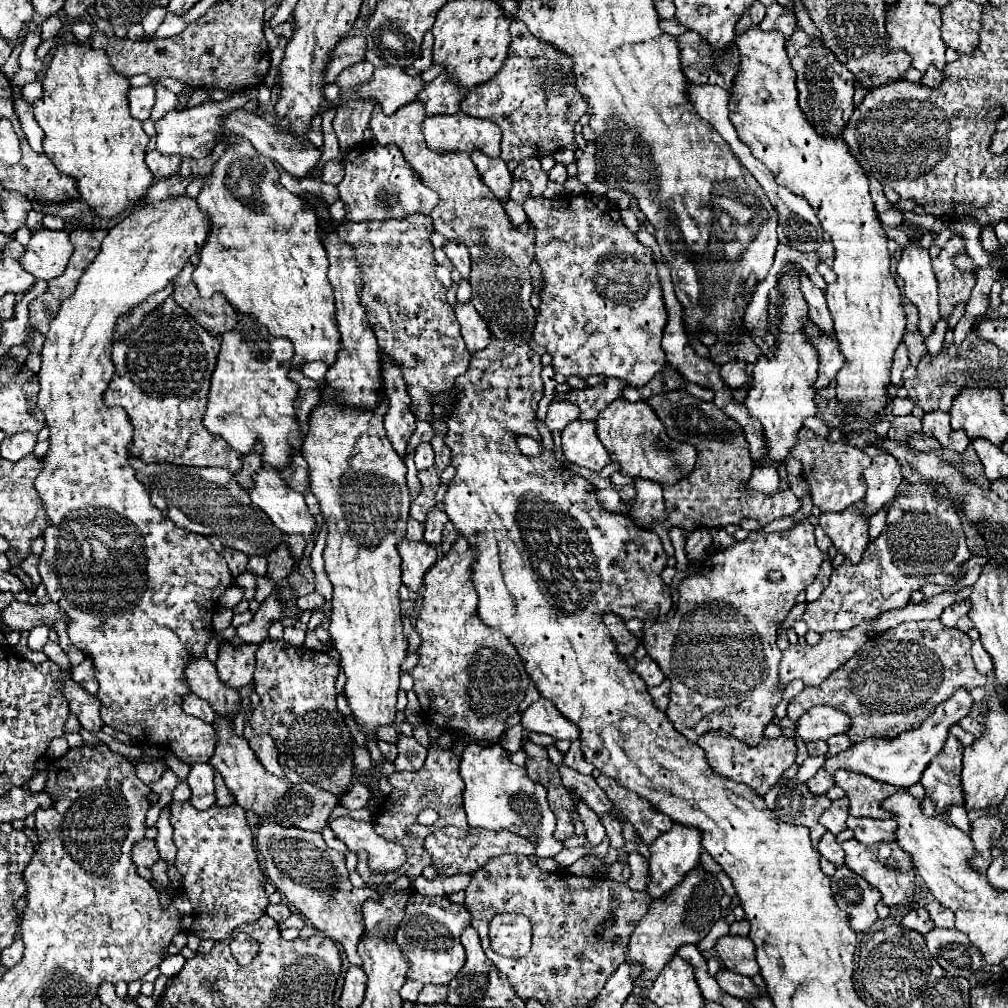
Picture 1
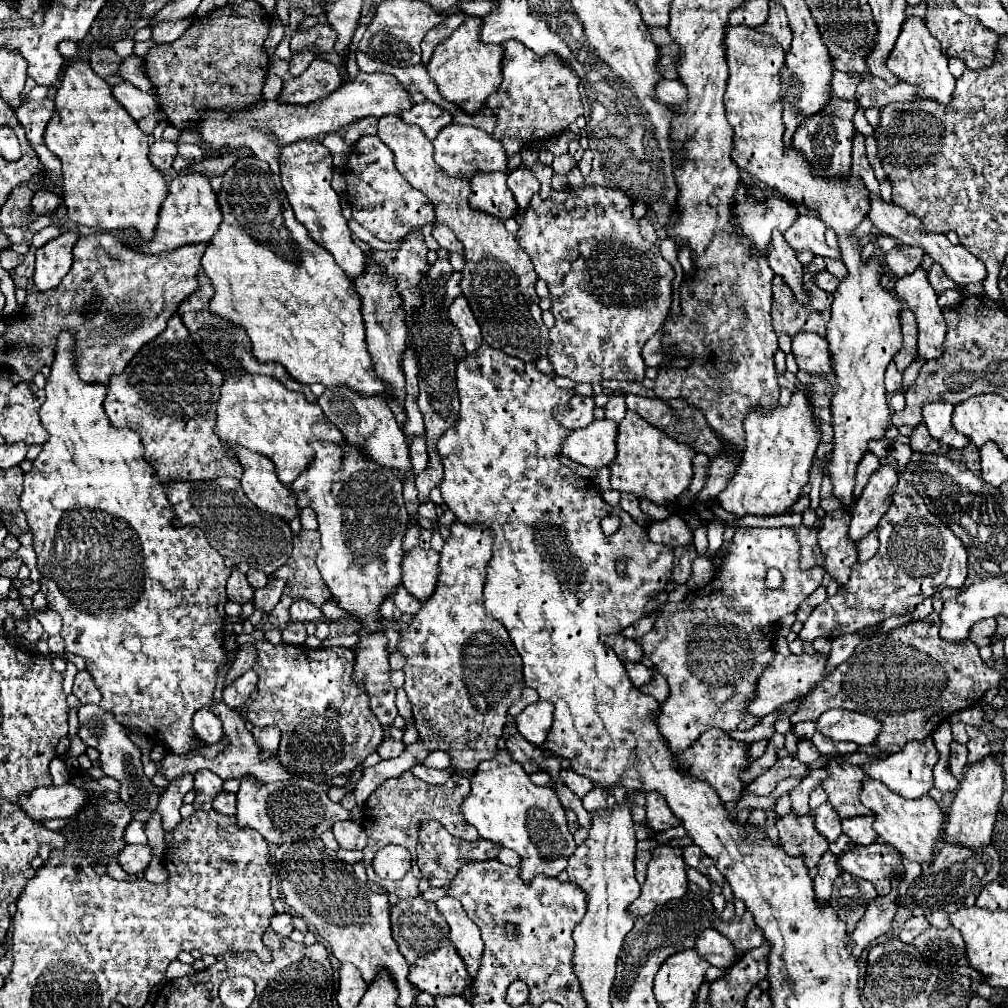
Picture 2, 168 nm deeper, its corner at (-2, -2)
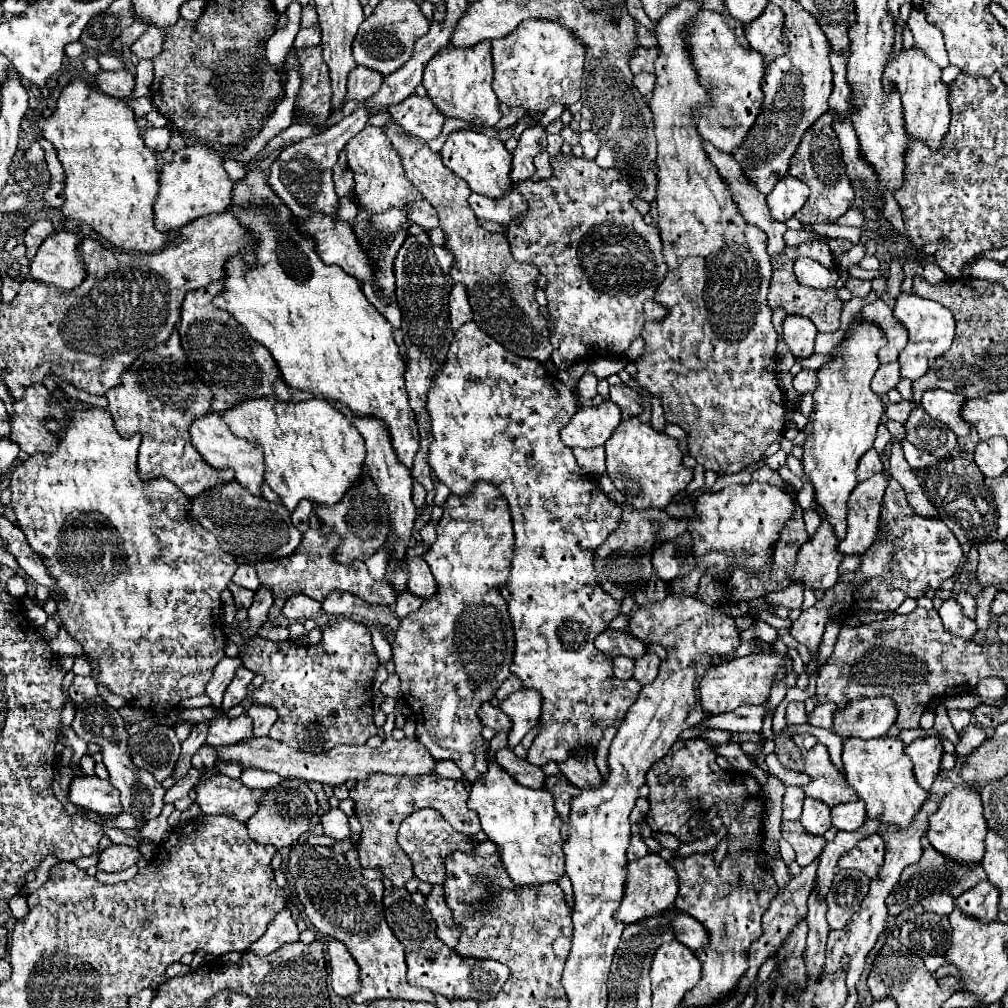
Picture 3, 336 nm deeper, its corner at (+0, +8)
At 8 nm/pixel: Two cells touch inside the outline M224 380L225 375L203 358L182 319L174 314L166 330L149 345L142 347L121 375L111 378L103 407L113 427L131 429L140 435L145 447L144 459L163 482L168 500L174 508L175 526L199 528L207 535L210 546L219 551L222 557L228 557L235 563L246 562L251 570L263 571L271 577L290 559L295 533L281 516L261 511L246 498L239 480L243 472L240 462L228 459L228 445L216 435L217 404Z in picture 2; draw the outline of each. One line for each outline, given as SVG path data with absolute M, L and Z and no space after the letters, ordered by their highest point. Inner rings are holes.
M174 314L166 330L149 345L142 347L121 375L111 378L103 407L113 427L131 429L140 435L145 447L144 459L163 484L201 482L221 477L239 480L243 472L240 462L228 459L228 445L220 441L215 432L217 404L224 380L225 375L203 358L182 319Z
M221 477L163 486L175 511L175 526L188 525L204 531L210 546L222 557L228 557L235 563L246 562L251 570L263 571L270 577L290 559L295 533L290 529L289 522L255 507L242 491L240 480Z

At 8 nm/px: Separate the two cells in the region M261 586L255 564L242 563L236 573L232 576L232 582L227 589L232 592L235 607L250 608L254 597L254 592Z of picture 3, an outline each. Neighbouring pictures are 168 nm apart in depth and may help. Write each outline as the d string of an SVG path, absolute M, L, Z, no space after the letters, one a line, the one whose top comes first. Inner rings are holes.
M248 562L242 563L238 567L238 570L232 576L232 582L240 585L240 588L251 589L252 592L255 592L261 586L255 564Z
M234 582L229 583L227 589L232 592L235 607L238 609L250 608L254 597L254 592L251 589L240 588L240 585L236 585Z

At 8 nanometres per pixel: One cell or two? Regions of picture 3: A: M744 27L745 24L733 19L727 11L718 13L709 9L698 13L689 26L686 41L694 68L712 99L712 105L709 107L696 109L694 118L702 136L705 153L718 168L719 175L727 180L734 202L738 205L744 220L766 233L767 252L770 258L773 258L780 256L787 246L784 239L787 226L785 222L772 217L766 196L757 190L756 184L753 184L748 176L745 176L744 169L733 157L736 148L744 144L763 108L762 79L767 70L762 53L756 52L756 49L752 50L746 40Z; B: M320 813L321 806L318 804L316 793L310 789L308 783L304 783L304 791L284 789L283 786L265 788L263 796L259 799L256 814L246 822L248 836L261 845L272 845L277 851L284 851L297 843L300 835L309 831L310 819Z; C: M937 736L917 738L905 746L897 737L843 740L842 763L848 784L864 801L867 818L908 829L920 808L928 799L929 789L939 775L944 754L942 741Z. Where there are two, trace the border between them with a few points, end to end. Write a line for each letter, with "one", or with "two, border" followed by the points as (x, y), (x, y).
A: two, border (703, 140), (707, 140), (717, 148), (732, 155)
B: one
C: two, border (905, 746), (904, 753), (912, 763), (915, 781), (928, 791)

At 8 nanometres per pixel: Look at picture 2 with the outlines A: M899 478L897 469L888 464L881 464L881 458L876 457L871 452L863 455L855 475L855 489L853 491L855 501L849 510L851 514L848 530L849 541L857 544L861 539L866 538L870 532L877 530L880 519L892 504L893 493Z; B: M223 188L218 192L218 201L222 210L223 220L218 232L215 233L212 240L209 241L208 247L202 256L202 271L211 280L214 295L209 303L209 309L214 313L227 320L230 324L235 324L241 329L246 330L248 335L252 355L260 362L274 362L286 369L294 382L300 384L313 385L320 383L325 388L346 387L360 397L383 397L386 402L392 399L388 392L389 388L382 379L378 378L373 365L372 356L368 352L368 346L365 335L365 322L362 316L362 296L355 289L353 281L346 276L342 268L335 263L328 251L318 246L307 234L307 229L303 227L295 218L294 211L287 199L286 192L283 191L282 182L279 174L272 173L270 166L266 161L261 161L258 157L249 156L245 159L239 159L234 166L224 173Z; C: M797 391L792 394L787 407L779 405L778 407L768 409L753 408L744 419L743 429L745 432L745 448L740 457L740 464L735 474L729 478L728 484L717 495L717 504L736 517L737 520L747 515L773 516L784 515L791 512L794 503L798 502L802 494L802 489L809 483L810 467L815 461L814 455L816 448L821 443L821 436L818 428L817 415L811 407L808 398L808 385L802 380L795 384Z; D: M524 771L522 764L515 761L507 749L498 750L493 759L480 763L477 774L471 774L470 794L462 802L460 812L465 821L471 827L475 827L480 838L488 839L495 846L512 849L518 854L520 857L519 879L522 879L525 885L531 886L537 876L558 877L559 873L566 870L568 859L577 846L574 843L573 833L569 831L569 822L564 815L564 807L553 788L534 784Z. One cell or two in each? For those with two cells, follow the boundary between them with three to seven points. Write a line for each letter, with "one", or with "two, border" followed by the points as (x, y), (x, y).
A: two, border (881, 464), (869, 477), (861, 493), (855, 498)
B: one
C: one
D: one

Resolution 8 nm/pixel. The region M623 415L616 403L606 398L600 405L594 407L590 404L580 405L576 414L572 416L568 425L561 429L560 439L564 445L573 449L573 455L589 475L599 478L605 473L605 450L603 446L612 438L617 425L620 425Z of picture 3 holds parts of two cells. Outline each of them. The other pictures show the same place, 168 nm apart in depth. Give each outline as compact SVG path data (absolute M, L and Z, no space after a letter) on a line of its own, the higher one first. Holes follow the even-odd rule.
M606 398L600 405L580 405L568 425L561 429L560 439L572 449L604 446L612 438L623 415L616 403Z
M603 446L592 449L575 448L573 455L585 473L594 475L596 478L605 473L605 450Z

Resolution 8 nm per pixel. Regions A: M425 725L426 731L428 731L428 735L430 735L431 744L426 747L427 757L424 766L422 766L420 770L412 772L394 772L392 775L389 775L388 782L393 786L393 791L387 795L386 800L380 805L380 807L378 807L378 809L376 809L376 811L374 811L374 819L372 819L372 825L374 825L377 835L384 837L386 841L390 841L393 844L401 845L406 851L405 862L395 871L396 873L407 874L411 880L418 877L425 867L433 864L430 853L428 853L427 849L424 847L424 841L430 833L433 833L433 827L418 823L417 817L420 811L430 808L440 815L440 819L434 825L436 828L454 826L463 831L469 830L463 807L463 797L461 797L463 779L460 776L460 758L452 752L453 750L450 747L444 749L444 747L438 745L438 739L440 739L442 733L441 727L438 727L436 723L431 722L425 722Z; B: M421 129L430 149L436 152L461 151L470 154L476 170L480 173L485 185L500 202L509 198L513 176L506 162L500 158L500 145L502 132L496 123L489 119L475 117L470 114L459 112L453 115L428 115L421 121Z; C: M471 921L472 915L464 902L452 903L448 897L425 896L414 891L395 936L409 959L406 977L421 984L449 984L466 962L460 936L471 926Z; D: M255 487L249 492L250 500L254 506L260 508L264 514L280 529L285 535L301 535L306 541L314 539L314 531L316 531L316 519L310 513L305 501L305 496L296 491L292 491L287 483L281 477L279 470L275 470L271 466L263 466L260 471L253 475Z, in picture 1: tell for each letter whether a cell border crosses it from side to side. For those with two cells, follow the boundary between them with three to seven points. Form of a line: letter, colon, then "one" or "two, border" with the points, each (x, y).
A: one
B: two, border (470, 154), (477, 148), (490, 156), (499, 156)
C: one
D: one

